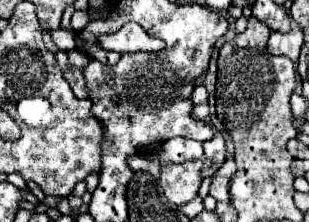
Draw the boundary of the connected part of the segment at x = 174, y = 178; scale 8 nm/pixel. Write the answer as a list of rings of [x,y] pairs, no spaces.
[[[198,159],[198,161],[186,161],[180,165],[162,165],[162,175],[158,185],[162,187],[166,199],[174,205],[184,205],[192,201],[198,195],[202,177],[200,169],[212,165],[212,161]]]

